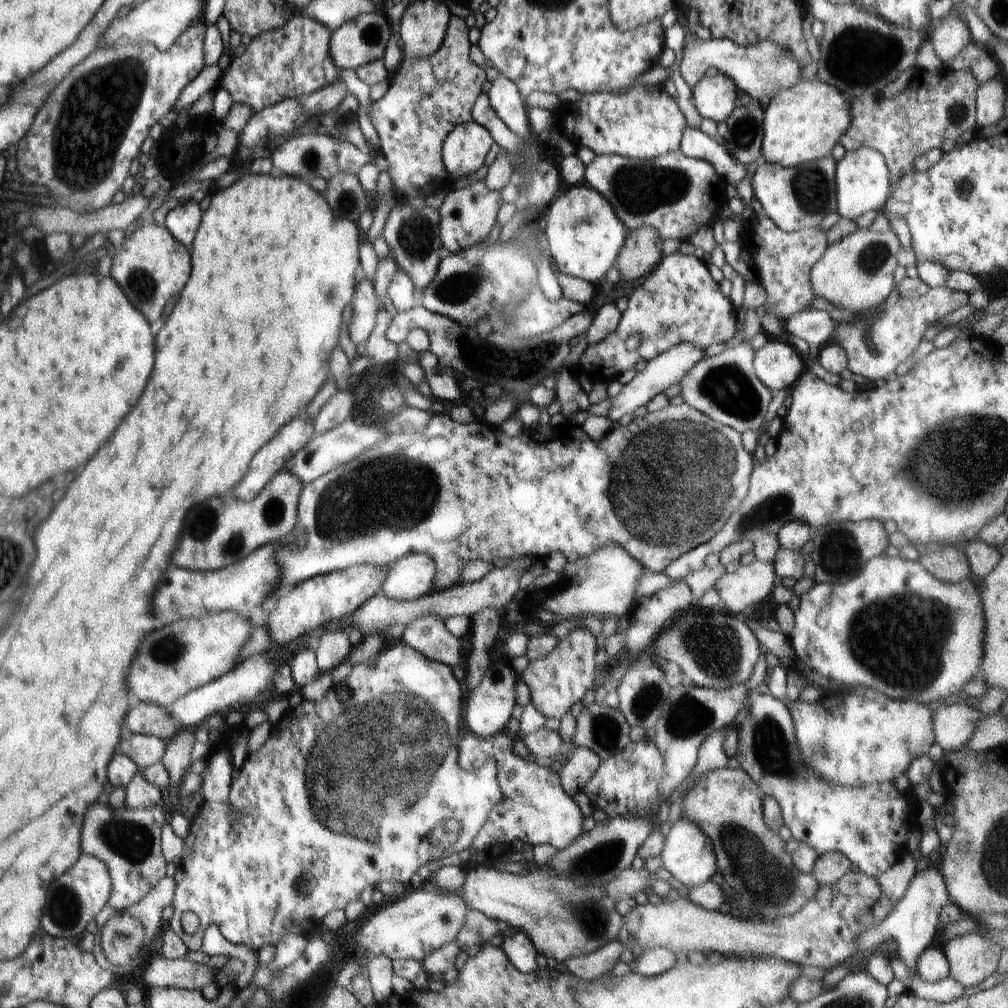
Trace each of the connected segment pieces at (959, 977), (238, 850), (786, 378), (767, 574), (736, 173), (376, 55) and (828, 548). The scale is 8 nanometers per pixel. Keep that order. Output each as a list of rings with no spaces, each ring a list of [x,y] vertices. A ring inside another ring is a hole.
[[[966,933],[946,942],[943,952],[948,959],[949,976],[968,988],[996,971],[1002,949],[984,936]]]
[[[398,643],[396,646],[380,652],[379,659],[374,666],[362,663],[352,665],[350,674],[344,678],[340,687],[345,687],[350,693],[350,698],[346,702],[341,702],[336,690],[331,687],[320,701],[309,701],[303,698],[296,708],[287,707],[279,720],[272,724],[266,743],[244,760],[244,764],[240,767],[240,776],[232,781],[229,798],[223,803],[203,801],[199,817],[190,820],[190,830],[188,836],[183,840],[184,846],[180,862],[183,870],[182,880],[175,886],[171,904],[172,918],[164,925],[172,928],[172,932],[186,944],[188,951],[201,949],[204,931],[212,924],[218,926],[222,936],[228,942],[252,947],[251,949],[256,953],[264,946],[276,946],[284,934],[310,936],[324,928],[323,920],[327,914],[333,910],[342,912],[350,902],[359,898],[365,888],[375,887],[384,880],[394,880],[406,884],[406,882],[411,882],[412,875],[420,867],[425,867],[431,860],[437,858],[442,860],[454,852],[461,854],[472,844],[494,805],[498,805],[502,801],[502,792],[495,779],[496,764],[493,763],[493,760],[488,760],[478,771],[464,770],[458,764],[458,742],[460,742],[458,728],[460,728],[464,695],[448,665],[428,659],[406,643]],[[230,808],[234,808],[240,814],[238,822],[230,822],[230,816],[228,816]],[[446,818],[455,819],[461,824],[458,840],[449,849],[434,846],[427,837],[429,832]],[[182,912],[194,912],[198,916],[200,926],[194,934],[187,934],[182,929],[180,924]]]
[[[768,341],[754,350],[753,369],[760,382],[770,390],[790,390],[806,370],[799,352],[786,342]]]
[[[754,560],[748,566],[739,566],[733,573],[726,573],[714,588],[722,598],[725,608],[733,616],[746,616],[755,604],[766,600],[773,592],[776,571],[770,562]]]
[[[690,126],[684,128],[680,149],[690,158],[710,162],[718,174],[725,175],[731,189],[748,172],[746,165],[736,162],[727,154],[727,149],[721,141],[706,136],[701,130],[696,130],[696,128],[691,128]]]
[[[374,11],[359,14],[354,20],[342,24],[340,28],[336,28],[331,33],[328,50],[330,50],[334,66],[339,71],[343,69],[356,71],[364,64],[368,64],[368,62],[383,58],[390,35],[391,24],[386,21],[384,15]]]
[[[879,520],[862,522],[837,522],[820,530],[809,528],[810,539],[814,542],[812,560],[816,566],[815,582],[820,584],[846,584],[852,576],[858,576],[871,558],[884,554],[888,547],[889,534]]]

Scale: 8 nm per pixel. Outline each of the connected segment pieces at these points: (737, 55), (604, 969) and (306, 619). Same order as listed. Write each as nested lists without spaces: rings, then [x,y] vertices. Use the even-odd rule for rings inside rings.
[[[694,8],[688,10],[688,32],[684,44],[684,52],[681,60],[679,72],[690,88],[696,84],[706,74],[706,70],[716,66],[720,72],[733,74],[740,81],[740,93],[754,98],[756,102],[767,101],[780,90],[792,88],[796,84],[804,81],[800,62],[794,58],[790,50],[778,46],[776,42],[770,40],[760,40],[752,46],[738,46],[728,39],[700,39],[696,34],[696,27],[699,23]]]
[[[616,940],[587,955],[570,957],[564,961],[568,973],[584,980],[596,980],[604,974],[611,974],[613,967],[620,961],[626,946]]]
[[[370,564],[351,565],[344,570],[314,576],[294,585],[288,594],[276,602],[276,608],[268,614],[266,628],[280,647],[290,645],[298,638],[314,632],[324,624],[335,624],[356,612],[372,596],[381,594],[382,582],[386,580],[388,567],[379,568]]]

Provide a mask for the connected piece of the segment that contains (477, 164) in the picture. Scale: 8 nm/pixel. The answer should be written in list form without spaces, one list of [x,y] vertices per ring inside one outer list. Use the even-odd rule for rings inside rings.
[[[476,121],[457,124],[442,146],[442,162],[451,182],[468,177],[484,166],[492,144],[488,130]]]

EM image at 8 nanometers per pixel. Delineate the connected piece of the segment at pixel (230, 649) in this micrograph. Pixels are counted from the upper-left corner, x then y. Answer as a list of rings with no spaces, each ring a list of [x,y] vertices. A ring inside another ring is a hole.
[[[236,612],[216,613],[203,619],[180,619],[160,630],[152,630],[152,636],[140,648],[140,660],[136,660],[132,676],[128,676],[128,692],[136,694],[142,702],[170,708],[174,700],[230,672],[240,661],[240,652],[244,652],[250,636],[249,618]]]

